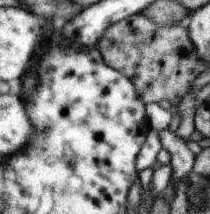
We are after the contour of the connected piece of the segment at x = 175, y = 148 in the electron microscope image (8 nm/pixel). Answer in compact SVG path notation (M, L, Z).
M165 129L159 131L158 137L161 148L169 153L170 162L173 164L171 181L174 183L172 186L172 189L174 189L181 177L190 174L194 163L194 155L187 149L186 141L177 137L174 132Z

